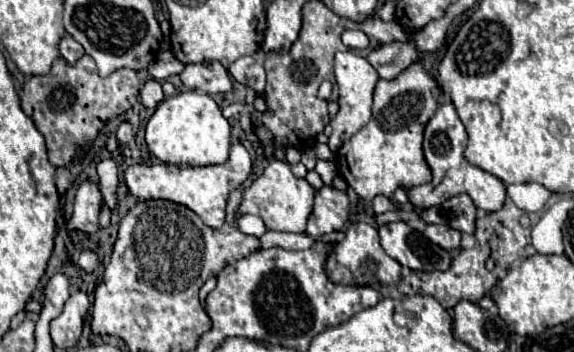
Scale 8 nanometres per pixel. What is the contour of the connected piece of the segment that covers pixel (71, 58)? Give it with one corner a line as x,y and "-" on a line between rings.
64,36
60,40
60,54
68,64
74,64
80,56
84,56
84,48
72,36

